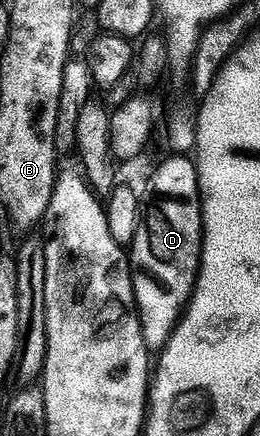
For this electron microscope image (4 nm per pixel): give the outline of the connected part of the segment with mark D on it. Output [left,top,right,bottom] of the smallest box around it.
[130,154,204,350]

